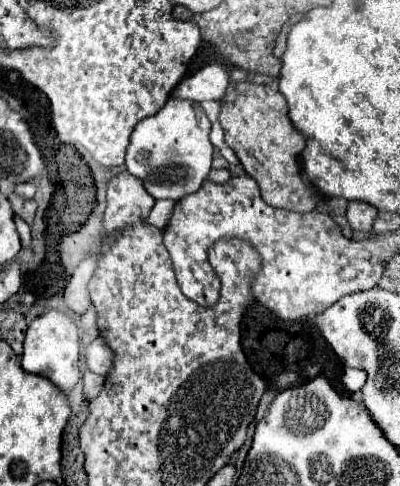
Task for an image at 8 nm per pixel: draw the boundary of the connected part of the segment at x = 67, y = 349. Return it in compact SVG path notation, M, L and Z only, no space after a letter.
M48 310L36 320L32 320L32 324L28 326L26 340L24 340L24 352L22 352L22 368L30 374L38 374L38 376L52 380L60 390L70 394L78 382L78 372L80 372L78 350L80 350L78 328L72 322L72 318L68 318L62 312Z

